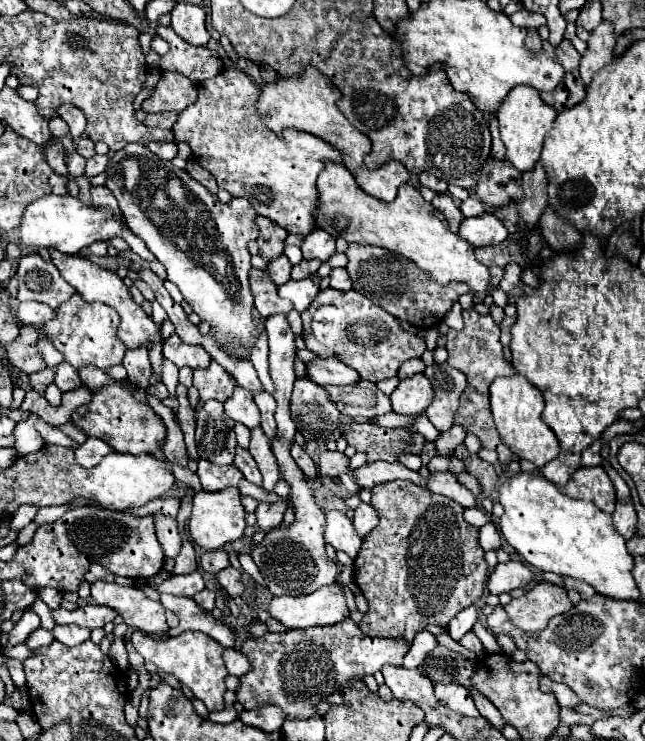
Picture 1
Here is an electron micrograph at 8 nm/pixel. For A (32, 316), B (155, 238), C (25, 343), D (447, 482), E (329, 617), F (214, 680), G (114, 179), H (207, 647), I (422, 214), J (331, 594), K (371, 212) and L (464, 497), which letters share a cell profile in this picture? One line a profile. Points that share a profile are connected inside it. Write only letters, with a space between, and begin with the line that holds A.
A
B G
C
D L
E J
F H
I K

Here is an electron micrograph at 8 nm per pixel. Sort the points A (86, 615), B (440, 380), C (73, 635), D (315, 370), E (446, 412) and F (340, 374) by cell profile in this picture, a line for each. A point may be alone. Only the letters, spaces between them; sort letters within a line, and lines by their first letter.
A
B E
C
D F

